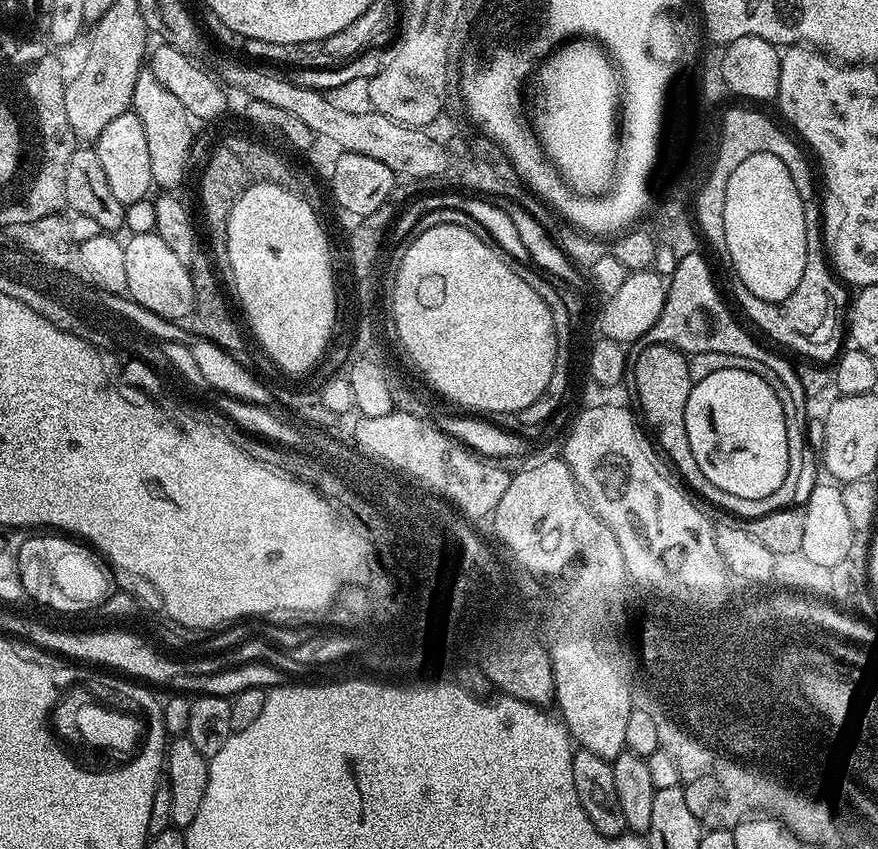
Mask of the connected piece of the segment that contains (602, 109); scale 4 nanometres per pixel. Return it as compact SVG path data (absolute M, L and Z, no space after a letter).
M572 44L572 48L564 48L548 68L544 68L544 76L540 76L540 100L536 104L536 112L530 118L534 125L534 131L540 137L540 145L544 148L544 155L548 157L564 183L572 189L573 192L579 192L581 196L598 196L608 191L614 180L614 173L618 168L618 113L622 108L622 81L618 75L618 69L610 59L608 54L602 54L597 47L591 44Z

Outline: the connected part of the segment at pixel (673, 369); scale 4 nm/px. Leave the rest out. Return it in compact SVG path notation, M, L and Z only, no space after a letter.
M647 344L641 349L633 359L632 371L645 425L650 432L655 428L686 428L686 402L693 386L687 357L668 344Z

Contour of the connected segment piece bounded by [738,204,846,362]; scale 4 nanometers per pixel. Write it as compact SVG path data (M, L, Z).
M821 205L804 208L804 213L806 232L812 232L812 236L806 236L806 244L812 244L812 252L806 251L808 266L806 270L802 270L802 282L798 282L794 294L790 294L790 298L786 298L780 304L766 304L754 298L750 290L740 288L740 308L770 339L785 344L790 351L801 352L804 355L801 357L812 362L832 362L842 351L840 339L845 339L846 336L846 288L843 283L834 279L829 261L826 259Z

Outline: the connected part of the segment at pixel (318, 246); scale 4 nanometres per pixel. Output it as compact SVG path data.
M255 182L245 188L243 194L234 202L228 219L226 263L228 263L229 270L232 271L232 284L236 287L236 296L240 299L241 306L244 307L244 316L248 319L248 324L252 327L257 342L264 347L265 354L284 372L310 371L323 358L324 351L329 351L330 348L326 338L330 322L330 284L334 279L334 272L332 272L332 256L328 253L328 236L324 233L324 228L316 216L318 216L317 209L307 205L298 194L291 193L290 190L283 189L282 186L274 185L271 182L265 182L265 184Z

